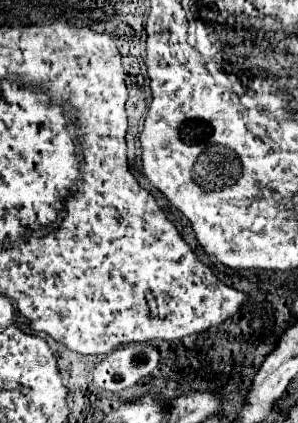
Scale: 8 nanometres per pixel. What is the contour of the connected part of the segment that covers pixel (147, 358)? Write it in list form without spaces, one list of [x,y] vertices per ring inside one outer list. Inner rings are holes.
[[[129,344],[113,350],[93,370],[93,382],[109,392],[121,392],[149,376],[159,364],[159,352],[149,344]]]

